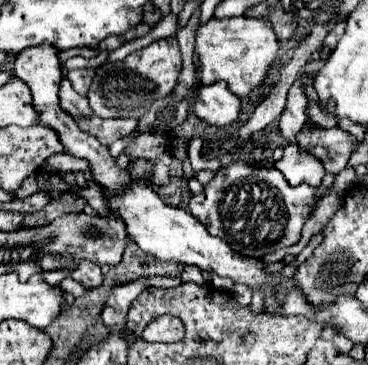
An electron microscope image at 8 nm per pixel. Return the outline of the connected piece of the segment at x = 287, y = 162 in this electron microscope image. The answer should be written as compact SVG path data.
M297 144L285 146L285 154L275 162L275 168L287 178L291 186L299 186L305 182L311 188L317 188L325 176L323 164L313 154L303 152Z

